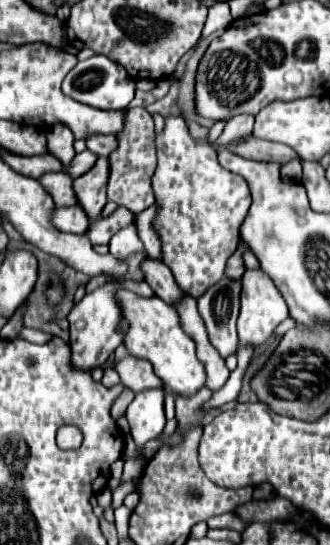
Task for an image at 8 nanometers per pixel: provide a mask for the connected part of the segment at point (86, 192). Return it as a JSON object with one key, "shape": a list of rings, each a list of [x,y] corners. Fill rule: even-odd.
{"shape":[[[100,157],[96,165],[86,173],[74,179],[74,191],[76,197],[86,211],[86,215],[94,221],[102,207],[106,205],[106,179],[110,175],[110,163],[108,157]]]}

